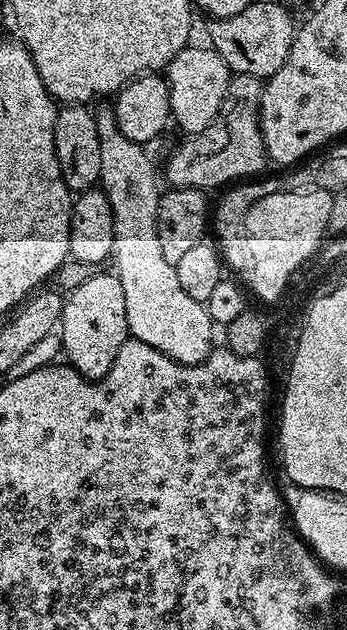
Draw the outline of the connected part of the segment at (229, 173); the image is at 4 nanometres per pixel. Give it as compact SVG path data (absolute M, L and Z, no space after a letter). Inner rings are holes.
M233 74L222 100L222 108L218 108L218 116L214 116L214 120L202 128L202 132L185 137L185 142L169 156L164 172L162 168L163 177L164 174L168 177L167 185L211 192L259 175L266 163L264 137L260 131L263 91L264 82L261 79Z

